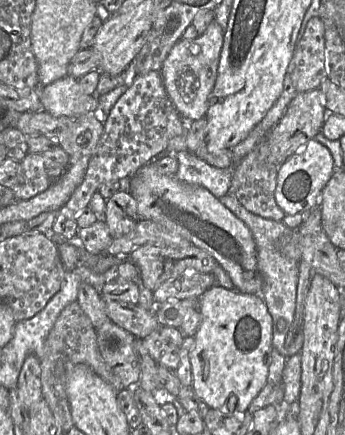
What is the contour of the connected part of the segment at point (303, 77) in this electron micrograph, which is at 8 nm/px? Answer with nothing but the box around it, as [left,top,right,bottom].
[288,17,328,93]

